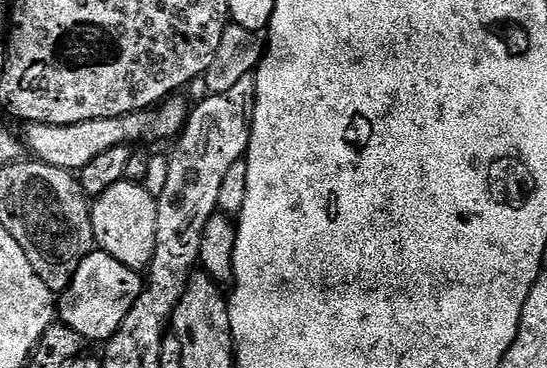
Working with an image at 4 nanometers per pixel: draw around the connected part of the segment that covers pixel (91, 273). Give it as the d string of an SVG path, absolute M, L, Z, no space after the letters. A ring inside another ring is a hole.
M95 249L80 263L76 276L61 292L56 307L59 320L75 329L87 342L109 342L128 315L128 310L132 309L143 286L144 279L139 272Z

